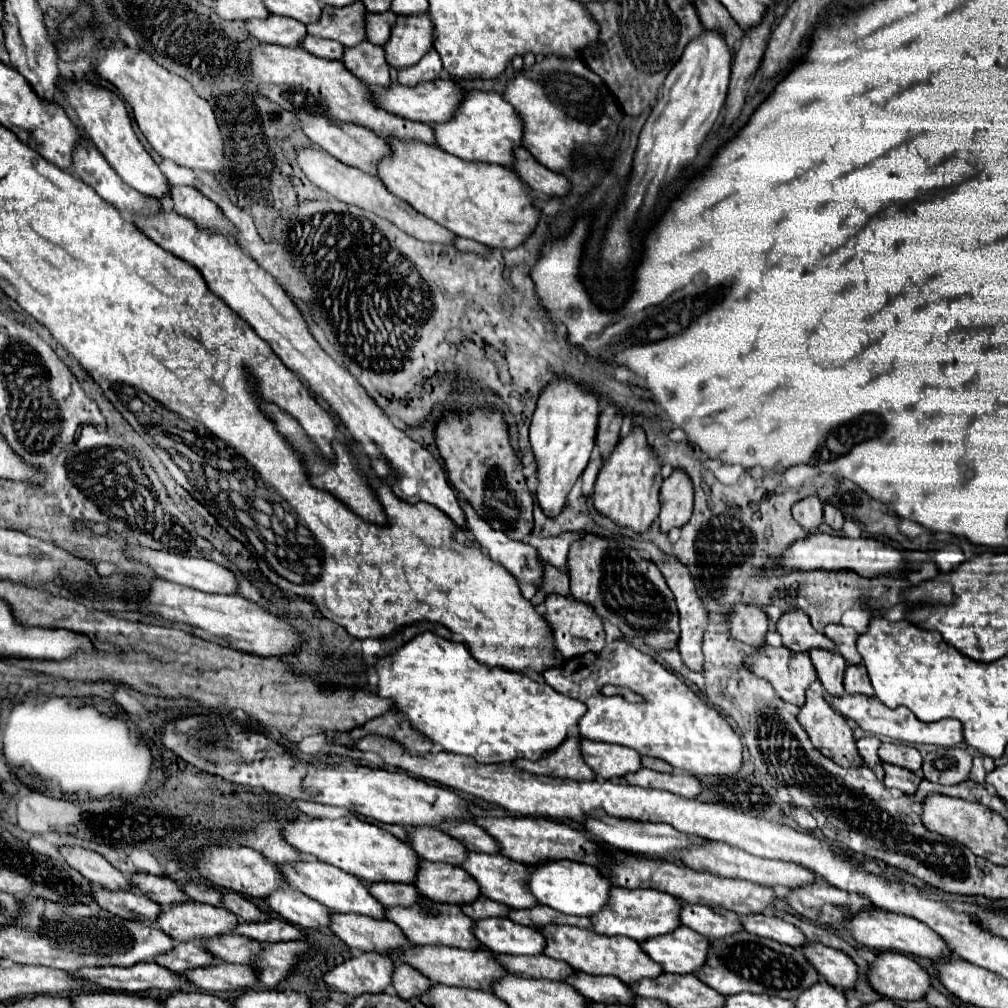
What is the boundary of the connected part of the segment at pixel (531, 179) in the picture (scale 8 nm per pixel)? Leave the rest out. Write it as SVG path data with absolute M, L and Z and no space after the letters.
M516 148L514 170L518 176L536 192L544 192L546 196L566 196L570 194L570 182L566 176L544 168L526 148Z

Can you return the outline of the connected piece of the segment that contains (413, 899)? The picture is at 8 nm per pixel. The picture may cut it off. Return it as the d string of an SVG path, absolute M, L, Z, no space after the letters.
M394 882L370 884L370 892L372 892L372 896L378 902L386 904L388 908L394 908L394 906L410 906L410 904L416 904L418 900L424 898L418 892L418 888L414 888L410 884L394 884Z

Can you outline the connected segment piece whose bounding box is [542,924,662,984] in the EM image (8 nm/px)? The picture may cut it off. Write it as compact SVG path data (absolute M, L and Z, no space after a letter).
M546 926L542 928L542 934L546 938L544 954L554 960L568 962L574 970L596 974L596 976L618 976L626 984L636 984L642 978L658 978L662 974L662 968L654 964L640 948L636 940L626 940L626 936L598 936L592 930L574 928L574 926Z

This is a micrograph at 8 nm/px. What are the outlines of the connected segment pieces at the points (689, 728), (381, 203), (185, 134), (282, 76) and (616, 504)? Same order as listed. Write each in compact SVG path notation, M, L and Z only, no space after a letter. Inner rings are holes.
M606 646L598 654L564 660L560 666L544 670L542 678L554 690L588 706L588 712L578 722L580 734L588 740L628 746L640 756L666 760L668 764L698 776L730 776L742 766L740 736L716 708L702 702L678 676L634 646ZM606 684L630 688L644 700L632 704L622 696L604 696L602 688Z
M300 148L298 150L298 164L304 170L304 174L308 176L308 180L312 180L318 188L326 190L334 198L338 198L346 204L358 206L362 210L374 212L376 216L390 220L402 232L406 232L406 234L410 234L410 236L414 236L422 242L436 242L436 244L450 244L450 246L456 244L456 236L450 230L446 230L440 224L436 224L434 220L422 216L420 212L410 208L410 204L406 204L404 200L398 200L398 196L394 196L378 178L368 176L358 168L350 168L350 166L342 164L340 160L336 160L334 156L322 152L320 148Z
M108 46L104 56L100 56L96 74L120 90L134 110L138 128L162 158L190 170L206 170L212 174L224 172L224 140L214 110L194 92L188 80L158 66L146 52L132 52L130 48L118 50L116 46Z
M262 44L250 52L250 72L260 84L262 96L280 104L288 112L320 114L330 116L330 120L342 120L346 124L364 124L372 132L378 132L384 140L418 140L424 144L438 146L434 142L434 130L428 124L402 120L400 116L390 116L382 112L378 104L370 104L370 88L358 80L340 60L322 60L304 48L282 48L272 44Z
M632 426L628 436L620 438L610 458L602 464L594 486L594 506L620 526L630 526L642 534L658 518L660 512L660 484L662 484L662 462L658 452L648 444L646 434L640 426Z

